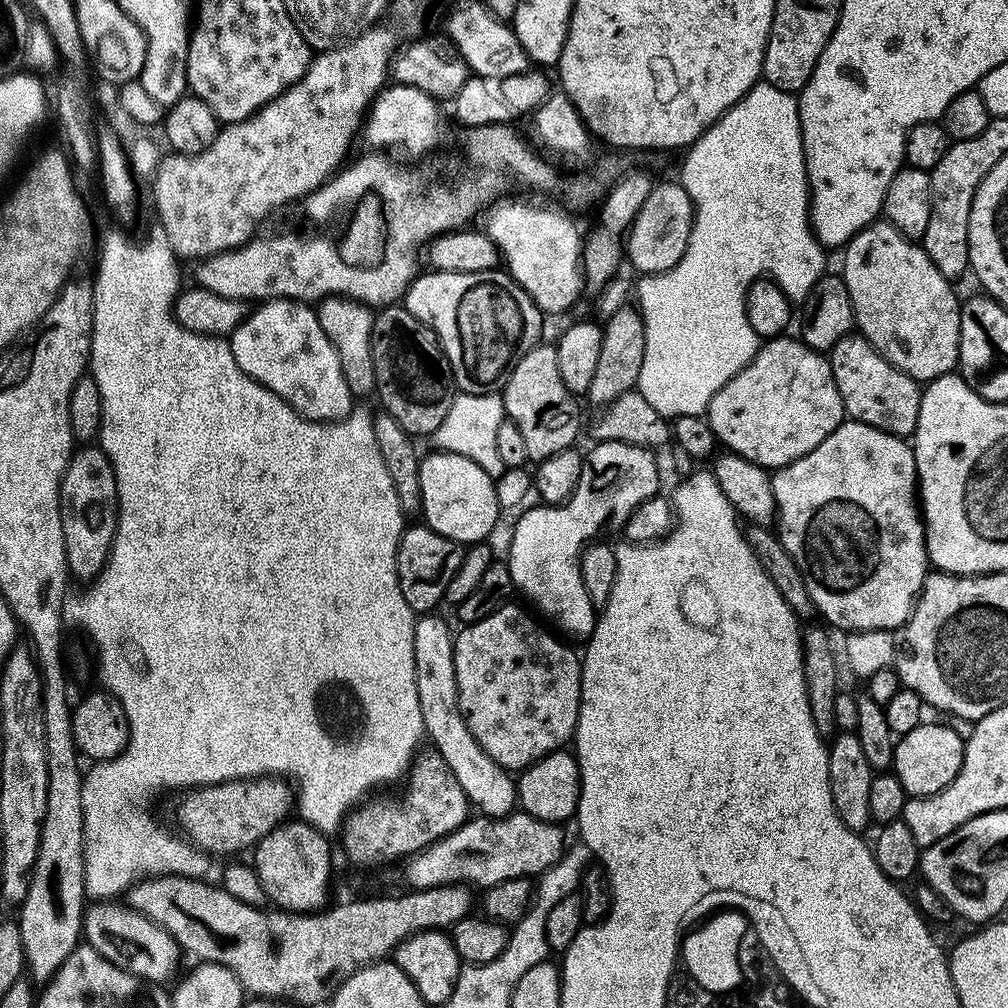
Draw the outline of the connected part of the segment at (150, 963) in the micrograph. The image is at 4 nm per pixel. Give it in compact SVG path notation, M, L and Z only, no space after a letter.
M124 902L89 903L84 913L82 936L87 947L102 954L102 958L114 962L114 966L153 982L164 982L171 974L172 963L178 955L174 938L170 938L162 926L150 922L150 918L138 914Z

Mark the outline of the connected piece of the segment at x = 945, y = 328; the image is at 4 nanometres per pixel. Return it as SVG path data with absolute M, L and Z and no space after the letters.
M880 218L866 225L858 234L854 234L854 238L843 245L843 252L844 269L842 269L842 275L846 282L846 290L850 290L850 302L854 306L854 314L856 315L855 327L858 329L859 335L865 336L892 365L917 382L936 380L940 376L955 373L960 363L960 305L962 300L959 295L956 297L956 292L952 289L955 287L953 287L949 280L942 274L938 274L938 266L934 266L934 262L930 262L930 258L924 252L923 247L917 241L903 236L893 224L888 223L887 219Z

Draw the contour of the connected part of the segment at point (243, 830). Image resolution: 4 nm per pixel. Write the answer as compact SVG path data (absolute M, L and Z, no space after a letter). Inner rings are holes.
M257 776L255 778L249 778L246 780L224 780L220 784L202 784L198 788L190 788L187 789L183 793L184 796L180 800L180 805L176 808L176 824L178 827L184 831L183 839L193 844L196 848L201 848L204 852L209 852L212 856L228 856L224 858L232 858L235 852L244 852L247 850L255 849L258 841L263 838L266 834L270 834L270 830L272 828L276 828L279 824L285 823L289 819L290 813L288 811L293 811L294 808L294 788L291 783L287 779L284 778L269 778L266 776Z

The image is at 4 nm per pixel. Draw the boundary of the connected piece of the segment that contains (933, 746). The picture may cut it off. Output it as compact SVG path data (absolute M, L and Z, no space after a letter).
M921 722L917 728L896 740L894 775L902 782L904 791L909 797L938 794L943 788L950 786L950 782L954 782L964 761L966 741L960 738L947 723L928 723Z

